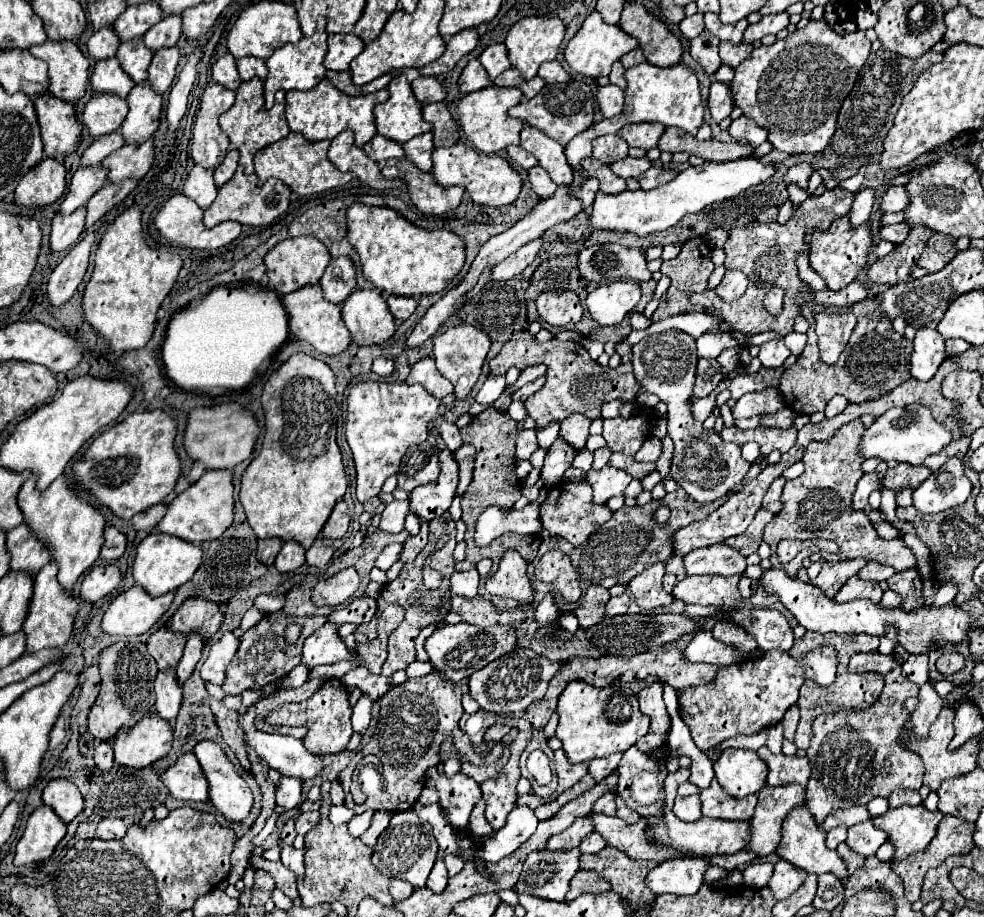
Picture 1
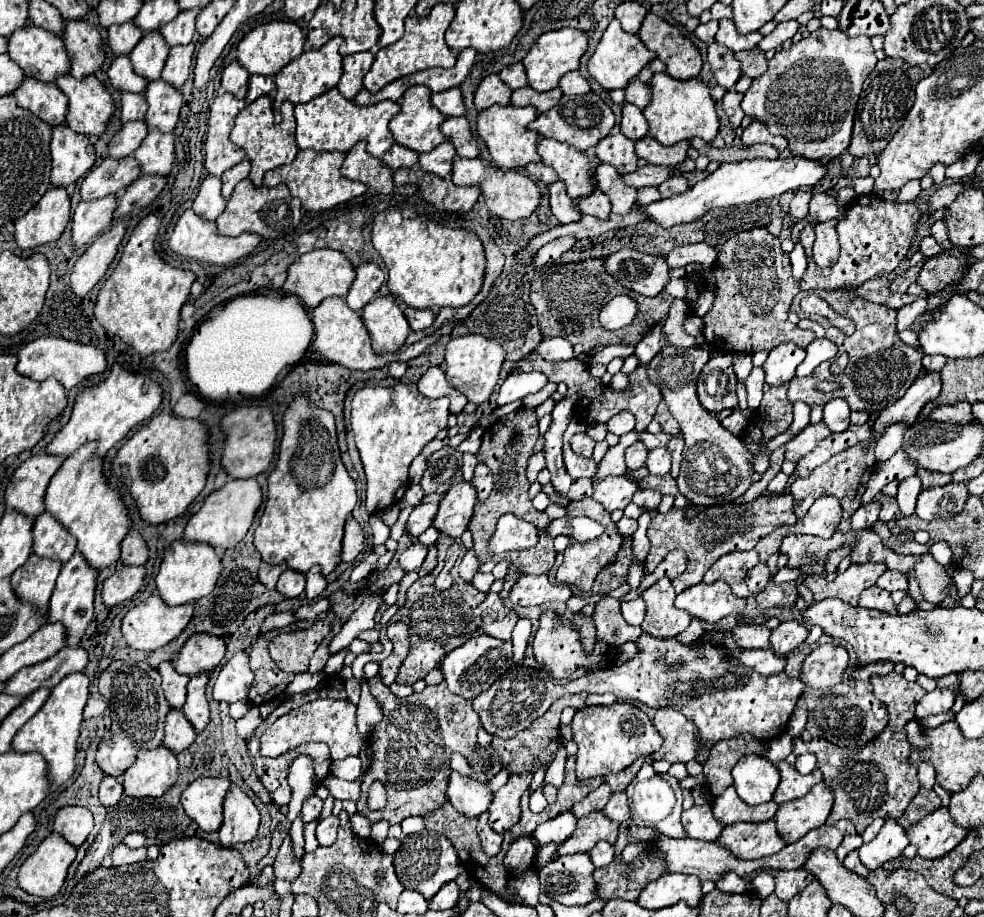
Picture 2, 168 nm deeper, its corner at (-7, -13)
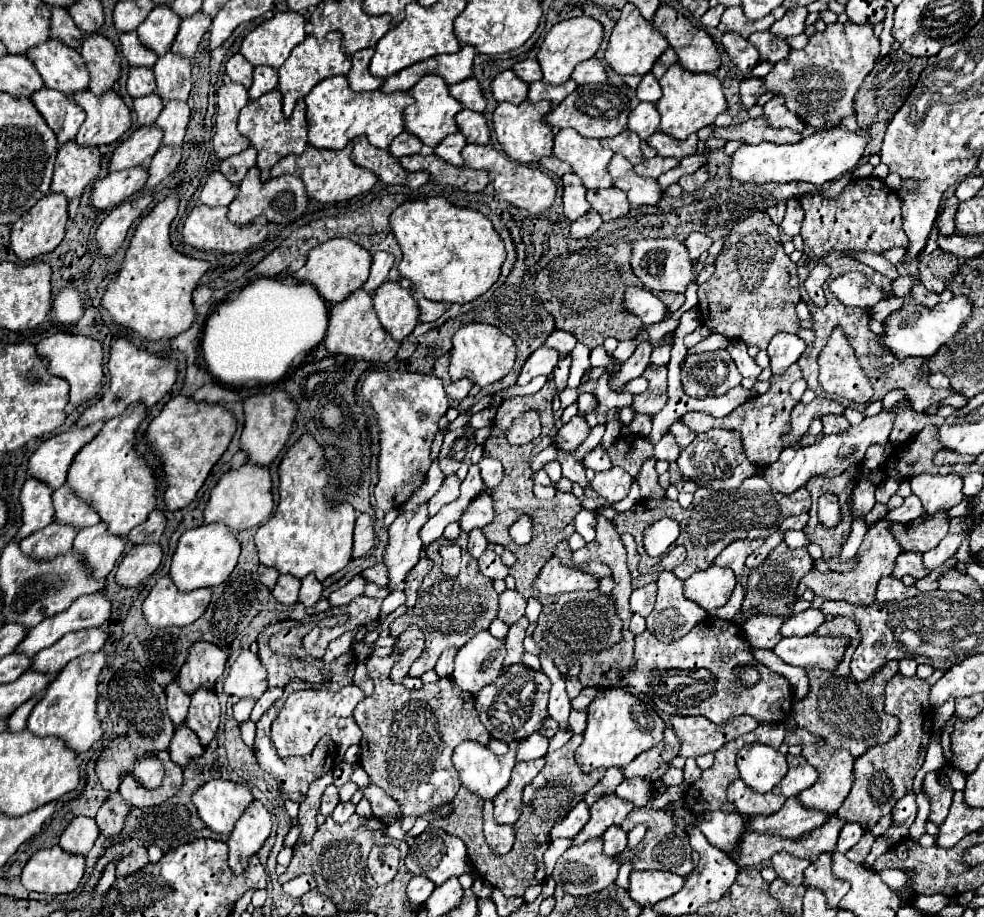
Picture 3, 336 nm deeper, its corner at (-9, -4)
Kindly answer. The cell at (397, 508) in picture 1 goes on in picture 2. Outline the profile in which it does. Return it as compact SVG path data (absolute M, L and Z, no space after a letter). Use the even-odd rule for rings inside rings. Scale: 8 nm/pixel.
M421 503L411 511L409 521L407 521L409 537L419 537L425 529L431 527L431 521L435 517L435 507L437 503Z

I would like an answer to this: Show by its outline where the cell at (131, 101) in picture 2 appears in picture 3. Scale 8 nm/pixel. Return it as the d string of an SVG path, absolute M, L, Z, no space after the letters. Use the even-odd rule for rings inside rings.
M131 68L129 80L127 80L127 92L129 96L147 96L155 92L155 74L153 68Z

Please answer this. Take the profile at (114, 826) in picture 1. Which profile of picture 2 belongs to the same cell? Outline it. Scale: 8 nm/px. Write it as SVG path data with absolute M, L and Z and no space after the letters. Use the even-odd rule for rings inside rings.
M119 843L111 851L113 865L131 865L131 863L137 863L137 861L143 861L143 859L145 859L145 847L131 849L125 843Z

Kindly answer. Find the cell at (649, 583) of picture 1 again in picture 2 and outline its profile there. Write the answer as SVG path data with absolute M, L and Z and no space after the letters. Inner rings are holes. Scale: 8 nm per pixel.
M659 579L655 585L645 589L643 601L647 603L645 621L641 623L645 633L659 639L671 639L687 629L691 617L687 611L681 611L673 605L675 591L671 579Z

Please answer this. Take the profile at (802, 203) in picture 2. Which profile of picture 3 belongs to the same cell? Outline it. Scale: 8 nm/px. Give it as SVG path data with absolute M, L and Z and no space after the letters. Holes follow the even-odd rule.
M793 198L787 202L787 212L785 212L785 218L783 222L779 224L779 228L787 234L787 236L797 236L799 234L799 228L801 228L801 220L803 220L803 208L799 206L799 200Z

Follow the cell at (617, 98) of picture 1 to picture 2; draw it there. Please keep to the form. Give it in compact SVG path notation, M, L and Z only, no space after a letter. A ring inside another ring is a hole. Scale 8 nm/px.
M625 103L623 105L623 117L621 117L621 133L631 139L631 141L639 141L641 137L647 135L647 119L643 117L641 109Z

